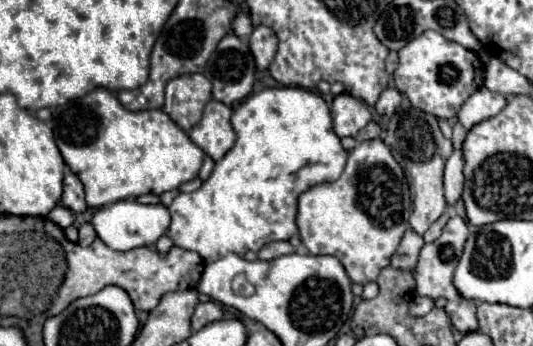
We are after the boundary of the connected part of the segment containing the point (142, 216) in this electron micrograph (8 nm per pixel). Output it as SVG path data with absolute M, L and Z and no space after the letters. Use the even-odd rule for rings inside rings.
M121 200L117 204L99 208L93 214L91 220L97 236L113 250L133 250L139 246L153 246L169 228L171 224L171 216L169 210L163 204L155 204L155 206L145 206L145 204L137 204L135 200Z

